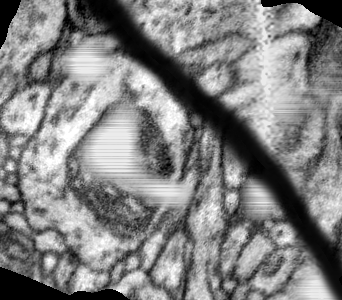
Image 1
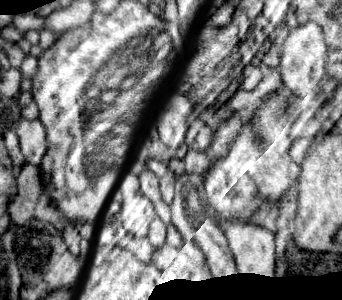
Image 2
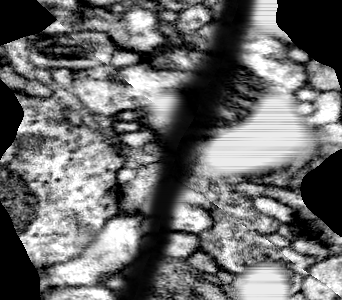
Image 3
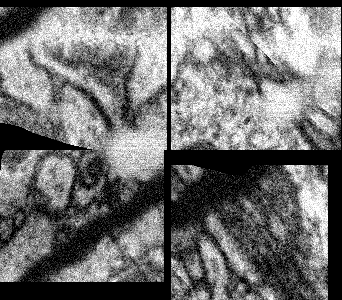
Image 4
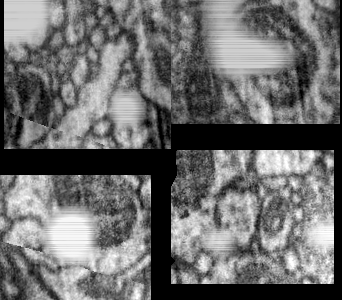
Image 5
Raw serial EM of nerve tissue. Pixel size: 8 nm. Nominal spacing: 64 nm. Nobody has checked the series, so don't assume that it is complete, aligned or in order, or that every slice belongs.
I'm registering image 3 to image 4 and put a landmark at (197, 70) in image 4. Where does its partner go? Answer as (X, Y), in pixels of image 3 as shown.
(108, 191)

